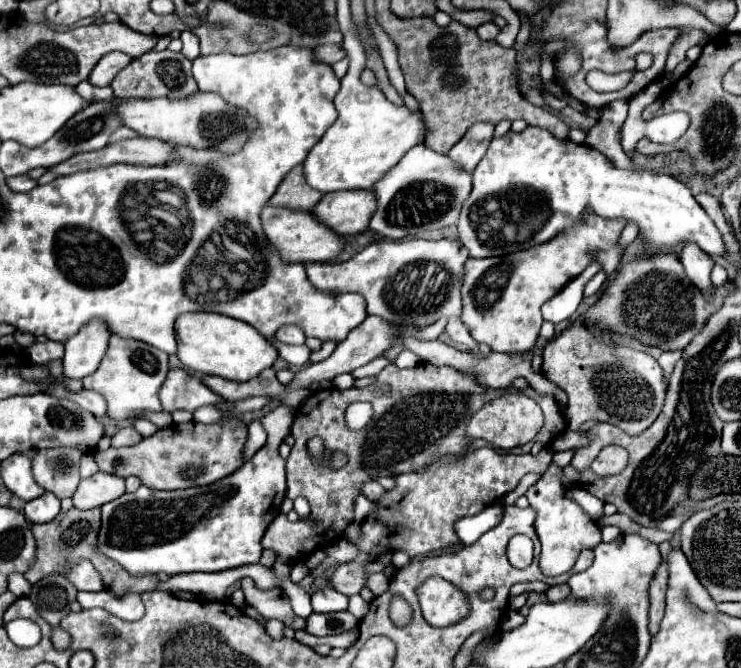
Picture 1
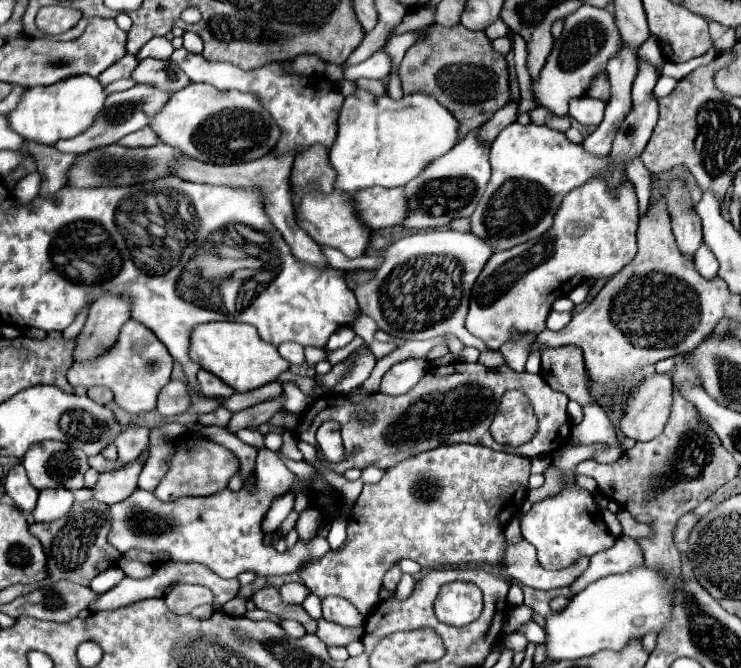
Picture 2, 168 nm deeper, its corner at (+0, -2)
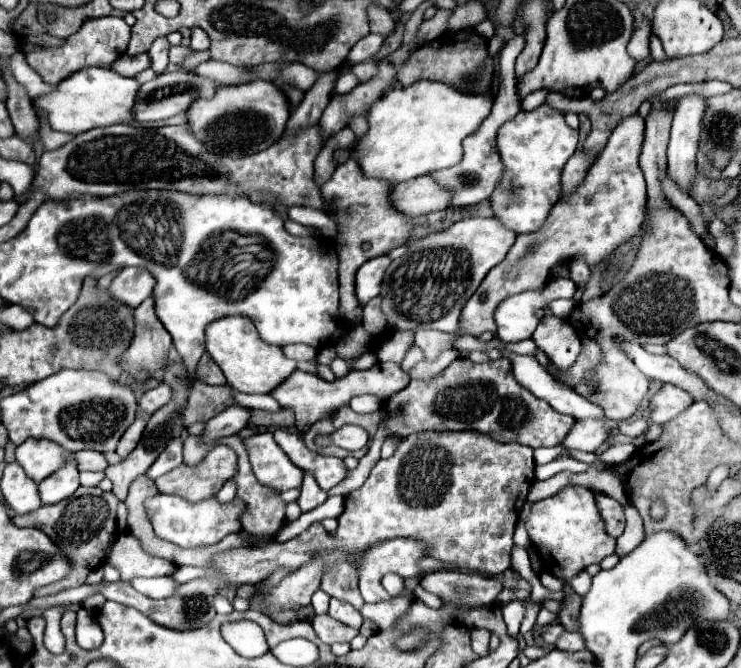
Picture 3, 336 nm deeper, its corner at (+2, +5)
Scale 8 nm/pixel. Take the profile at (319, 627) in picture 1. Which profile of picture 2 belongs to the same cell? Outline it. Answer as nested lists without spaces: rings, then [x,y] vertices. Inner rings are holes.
[[[319,620],[319,630],[317,636],[327,644],[327,646],[347,646],[353,640],[361,640],[363,628],[343,628],[327,620]]]

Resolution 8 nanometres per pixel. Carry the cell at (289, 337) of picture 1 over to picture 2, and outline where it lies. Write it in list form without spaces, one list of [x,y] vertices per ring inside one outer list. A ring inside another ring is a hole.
[[[285,342],[285,344],[281,344],[279,348],[279,354],[285,358],[285,360],[289,360],[291,364],[305,364],[305,356],[303,356],[303,346],[301,344],[295,344],[295,342]]]

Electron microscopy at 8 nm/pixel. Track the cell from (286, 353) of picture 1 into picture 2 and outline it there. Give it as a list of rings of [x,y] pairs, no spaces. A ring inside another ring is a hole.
[[[305,348],[305,358],[307,358],[307,364],[317,364],[321,360],[327,360],[327,350],[323,350],[323,348]]]

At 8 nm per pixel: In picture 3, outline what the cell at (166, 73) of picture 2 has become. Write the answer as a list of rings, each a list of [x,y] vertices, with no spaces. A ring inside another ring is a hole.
[[[159,37],[157,41],[153,41],[153,45],[149,47],[149,51],[147,51],[147,55],[149,55],[149,59],[151,59],[151,69],[157,73],[157,75],[161,75],[163,71],[165,71],[165,67],[167,67],[167,53],[169,53],[169,43],[167,43],[167,39],[165,37]]]

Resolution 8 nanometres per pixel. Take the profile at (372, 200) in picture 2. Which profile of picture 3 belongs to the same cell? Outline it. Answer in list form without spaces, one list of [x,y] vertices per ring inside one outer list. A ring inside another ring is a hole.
[[[425,175],[391,185],[389,189],[389,203],[393,203],[393,207],[407,217],[419,217],[447,209],[449,199],[449,191],[445,191],[431,177]]]

